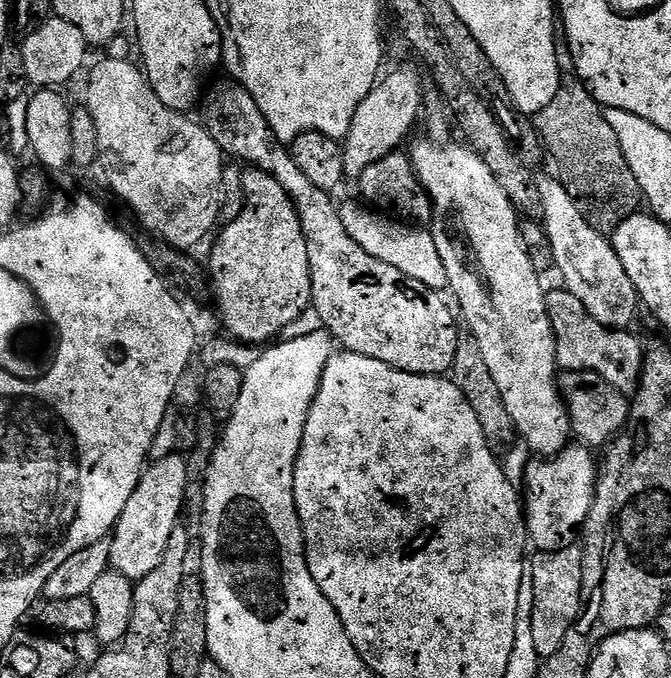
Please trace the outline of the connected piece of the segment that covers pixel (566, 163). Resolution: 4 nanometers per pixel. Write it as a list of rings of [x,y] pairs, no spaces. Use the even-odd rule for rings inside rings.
[[[579,78],[571,79],[565,79],[561,83],[554,102],[550,102],[550,106],[536,113],[534,123],[540,131],[541,142],[548,147],[549,154],[556,159],[557,166],[564,171],[563,179],[566,181],[568,193],[577,204],[583,206],[584,217],[590,222],[590,226],[594,226],[599,232],[611,234],[616,231],[619,224],[626,222],[626,218],[635,216],[641,211],[642,197],[638,178],[634,178],[634,170],[630,170],[610,122],[606,122],[604,108]]]

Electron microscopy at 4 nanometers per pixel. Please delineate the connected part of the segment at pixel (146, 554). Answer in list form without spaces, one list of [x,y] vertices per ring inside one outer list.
[[[164,456],[160,461],[149,463],[144,469],[144,475],[140,477],[138,486],[126,504],[126,510],[120,515],[120,521],[110,536],[112,554],[110,564],[115,571],[123,574],[127,580],[133,582],[143,579],[150,574],[162,562],[162,556],[166,554],[166,546],[170,542],[170,534],[181,523],[180,511],[184,508],[184,495],[188,492],[188,464],[180,456]]]

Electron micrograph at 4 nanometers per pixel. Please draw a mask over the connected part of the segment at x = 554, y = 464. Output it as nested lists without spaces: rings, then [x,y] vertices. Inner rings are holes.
[[[569,446],[556,456],[529,463],[524,473],[526,536],[533,549],[553,552],[569,547],[573,543],[572,531],[583,529],[590,514],[592,499],[596,496],[598,460],[591,456],[593,453],[587,447],[579,447]]]

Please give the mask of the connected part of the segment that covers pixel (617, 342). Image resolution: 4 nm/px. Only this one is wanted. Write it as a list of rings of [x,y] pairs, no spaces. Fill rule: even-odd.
[[[559,290],[560,292],[549,291],[548,298],[548,318],[552,323],[552,333],[556,336],[556,362],[564,372],[593,372],[602,378],[606,378],[606,382],[610,382],[617,390],[625,394],[635,393],[640,387],[642,373],[645,369],[644,357],[646,355],[645,345],[640,345],[640,340],[628,330],[617,330],[615,328],[607,328],[602,322],[598,322],[590,314],[590,310],[586,310],[586,306],[578,298],[574,298],[574,294],[567,290]]]

